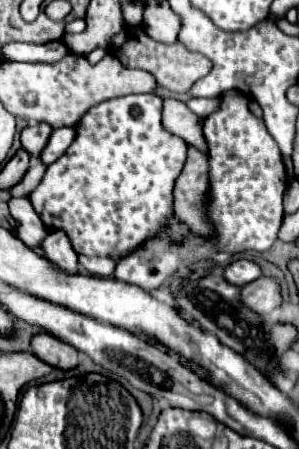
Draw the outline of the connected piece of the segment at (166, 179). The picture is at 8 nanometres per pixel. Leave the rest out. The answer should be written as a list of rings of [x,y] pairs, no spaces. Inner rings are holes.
[[[128,95],[128,97],[118,97],[118,99],[110,99],[110,101],[102,101],[96,107],[92,107],[88,113],[84,113],[80,117],[80,123],[76,125],[76,139],[74,143],[66,149],[66,153],[54,161],[52,165],[48,165],[44,179],[40,181],[40,185],[36,187],[36,191],[30,197],[30,203],[34,207],[34,211],[40,215],[42,223],[48,227],[48,231],[64,231],[72,243],[72,249],[78,255],[86,255],[86,257],[112,257],[114,261],[118,261],[120,257],[128,257],[136,247],[144,245],[144,241],[154,239],[162,227],[168,225],[168,221],[174,215],[174,195],[172,195],[172,187],[180,175],[180,171],[184,169],[184,159],[186,159],[186,149],[188,143],[184,143],[184,139],[180,139],[178,135],[172,135],[168,131],[164,131],[162,127],[162,101],[156,95]],[[132,109],[140,109],[140,115],[134,115]]]

